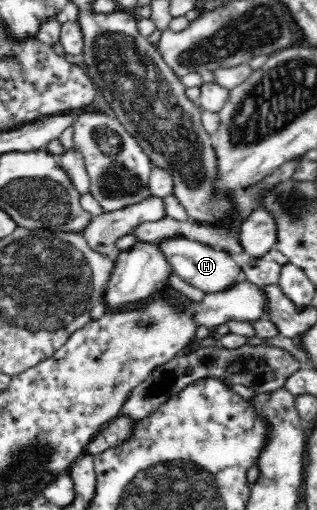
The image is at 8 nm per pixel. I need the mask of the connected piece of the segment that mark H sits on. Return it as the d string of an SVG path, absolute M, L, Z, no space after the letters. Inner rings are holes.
M184 235L164 237L164 239L160 239L156 243L168 260L173 274L178 275L186 283L202 289L206 294L223 290L236 281L236 272L239 268L230 256L228 256L228 252L218 244L210 246L210 244L195 241Z

